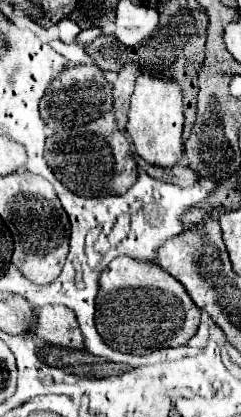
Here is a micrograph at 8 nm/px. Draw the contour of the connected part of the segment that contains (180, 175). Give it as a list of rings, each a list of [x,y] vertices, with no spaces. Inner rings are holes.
[[[139,162],[139,168],[143,168],[145,172],[149,172],[149,176],[159,178],[159,180],[165,180],[165,182],[171,182],[175,186],[195,186],[201,180],[201,176],[197,172],[193,172],[185,164],[177,164],[177,166],[173,166],[169,170],[169,168],[157,168],[157,166]]]

